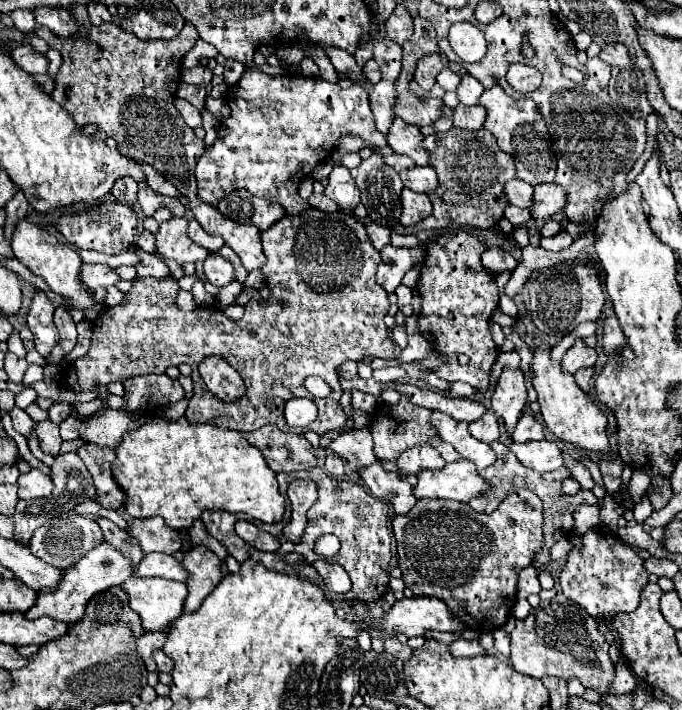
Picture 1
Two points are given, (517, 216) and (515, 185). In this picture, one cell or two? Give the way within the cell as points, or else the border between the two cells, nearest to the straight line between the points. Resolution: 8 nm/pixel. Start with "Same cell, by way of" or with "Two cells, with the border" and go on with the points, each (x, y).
Two cells, with the border (510, 204), (514, 205), (515, 207), (530, 209)

